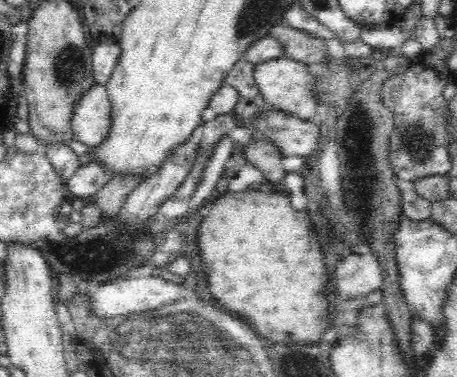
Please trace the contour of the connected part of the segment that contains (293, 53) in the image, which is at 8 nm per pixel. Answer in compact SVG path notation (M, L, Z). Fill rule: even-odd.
M273 25L269 28L269 37L277 40L285 52L284 58L310 64L325 63L329 59L328 48L323 41L300 29L287 28L286 25Z

